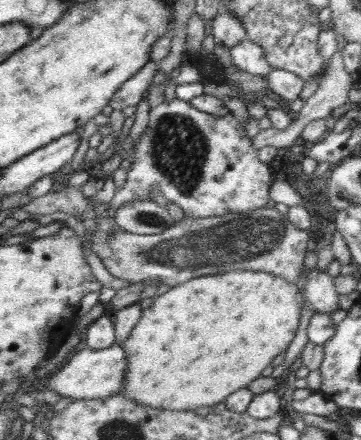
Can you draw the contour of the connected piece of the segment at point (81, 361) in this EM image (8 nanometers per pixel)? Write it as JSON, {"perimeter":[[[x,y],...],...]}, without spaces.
{"perimeter":[[[114,343],[106,349],[82,348],[62,367],[55,370],[46,381],[44,390],[57,391],[61,397],[70,399],[100,399],[118,394],[123,388],[127,373],[127,359],[124,349]]]}

